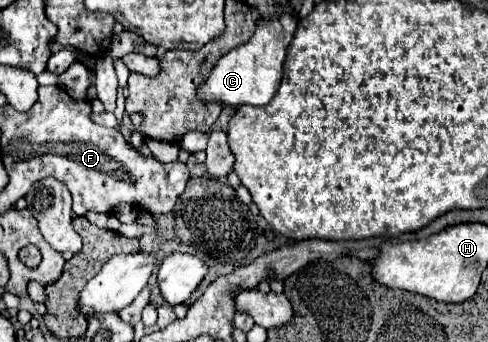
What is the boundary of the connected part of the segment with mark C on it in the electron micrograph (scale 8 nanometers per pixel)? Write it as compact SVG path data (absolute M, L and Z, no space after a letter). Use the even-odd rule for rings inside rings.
M280 20L264 22L262 26L256 28L254 36L248 42L240 44L238 48L234 48L232 52L224 54L218 60L210 76L196 90L196 96L206 104L216 102L220 106L232 106L232 108L238 108L244 104L250 104L250 106L268 104L282 82L282 66L284 66L290 40L292 40L292 34L282 32Z

